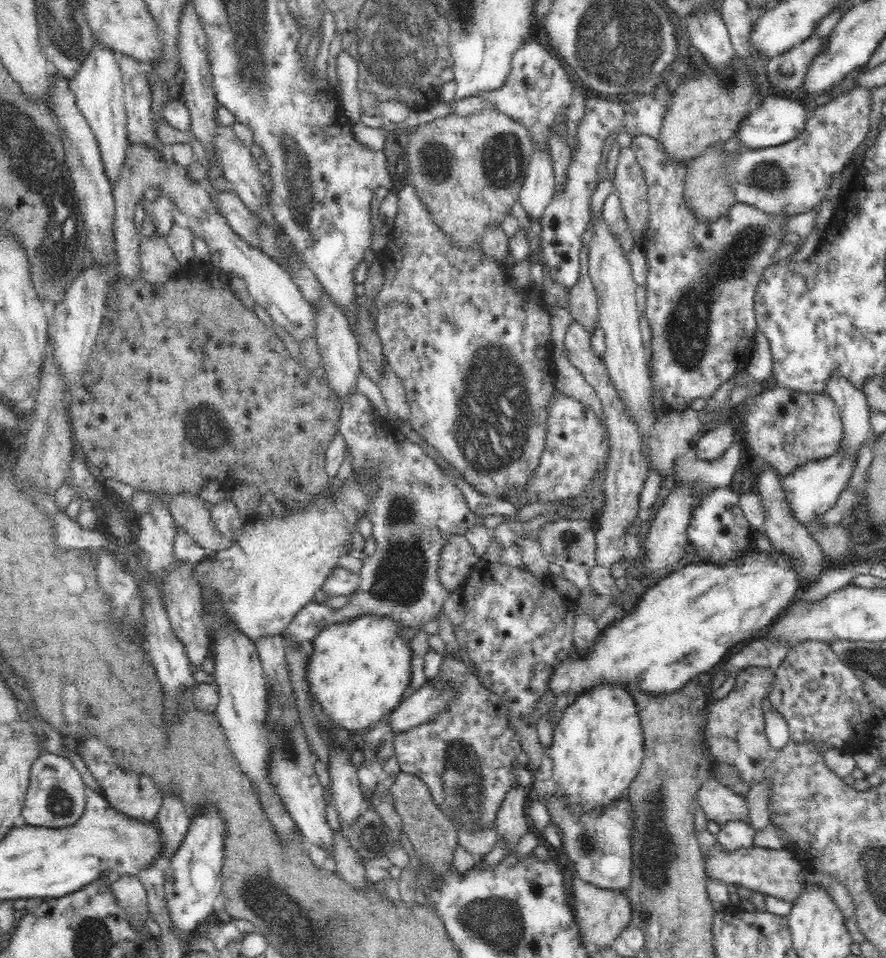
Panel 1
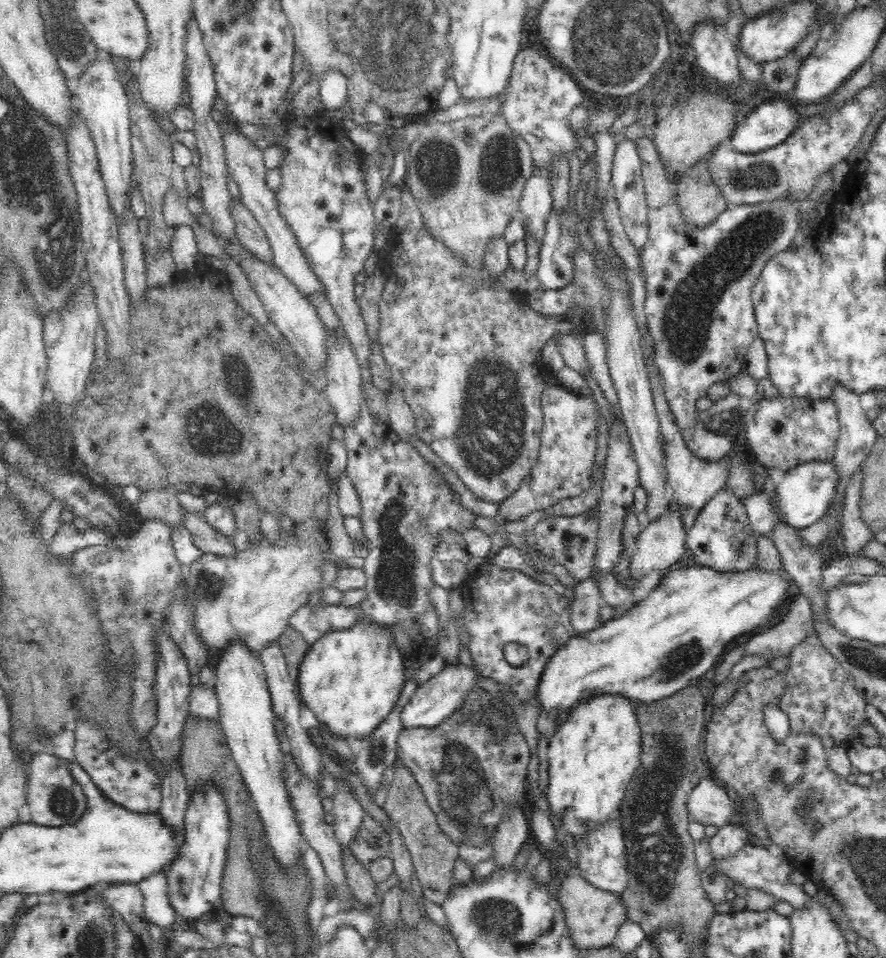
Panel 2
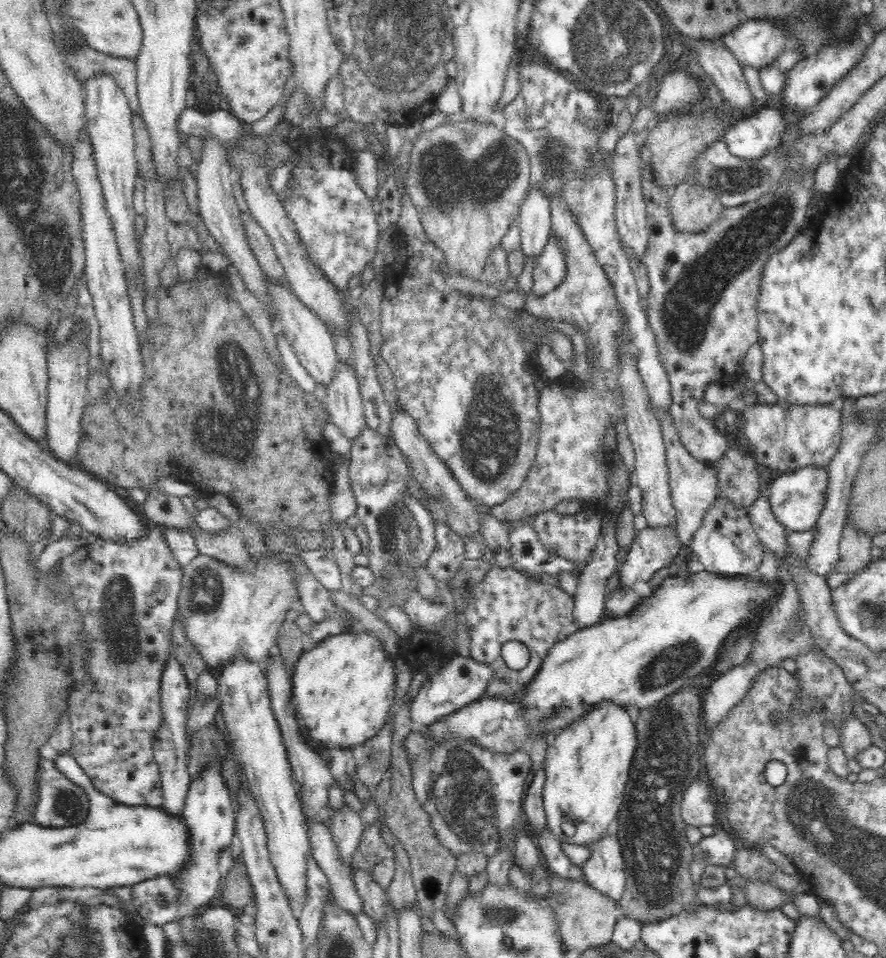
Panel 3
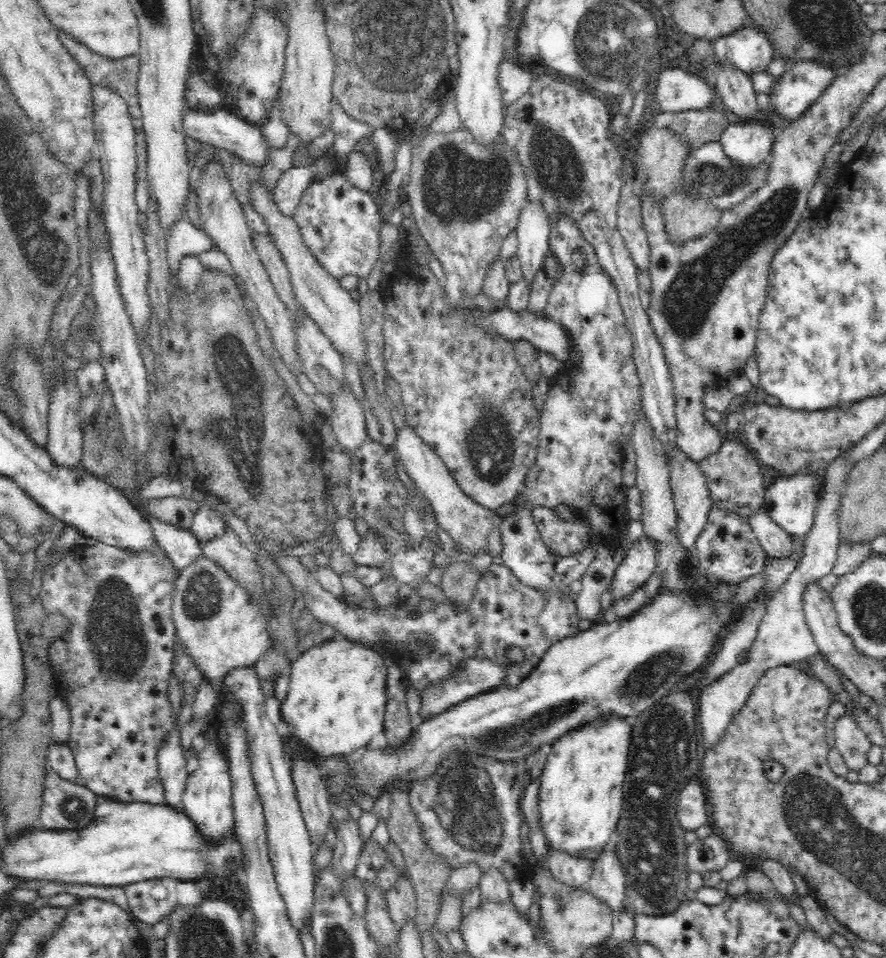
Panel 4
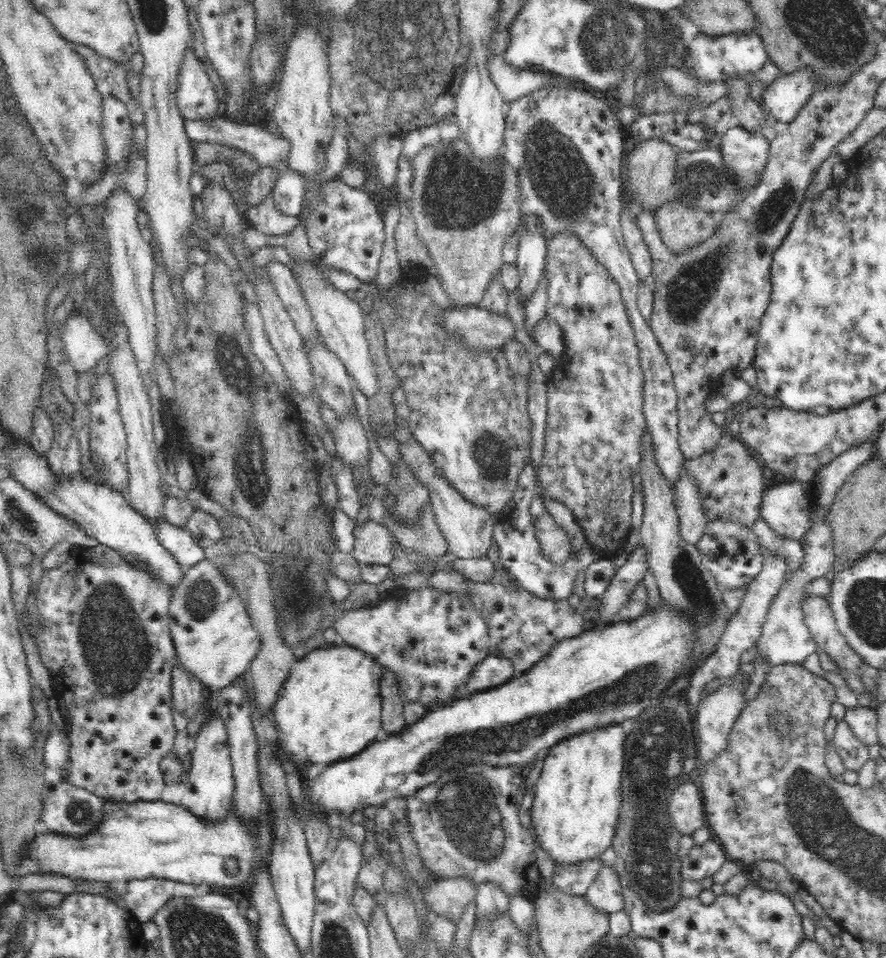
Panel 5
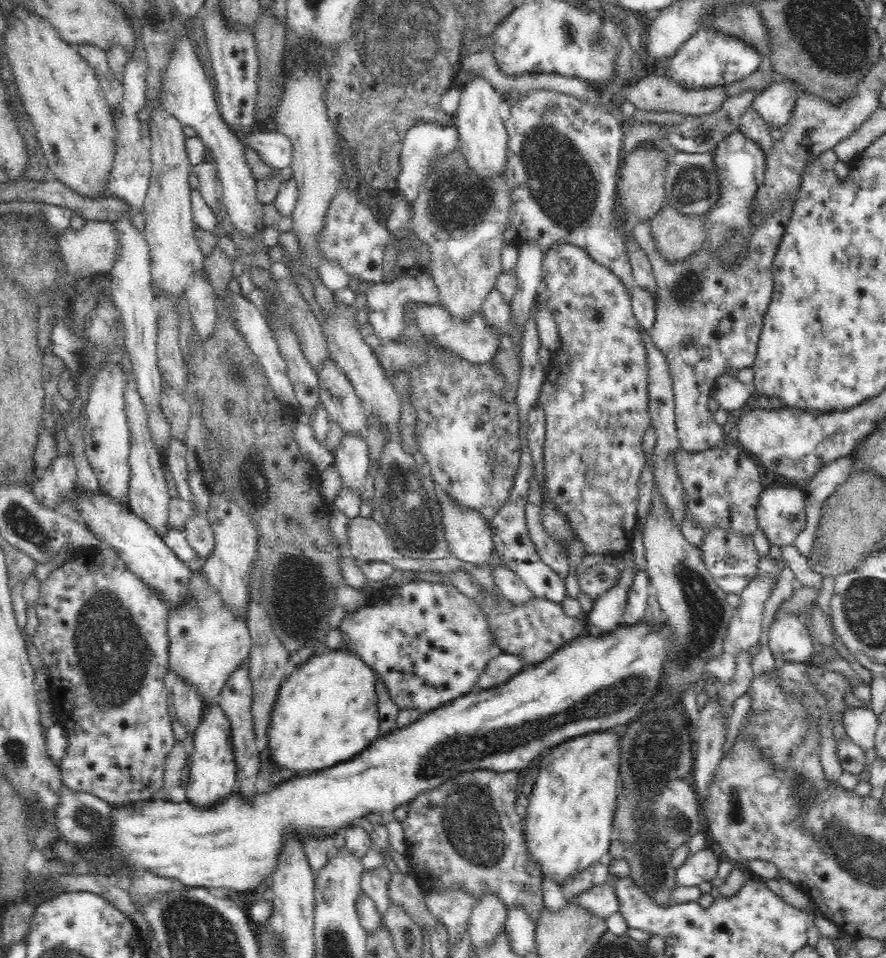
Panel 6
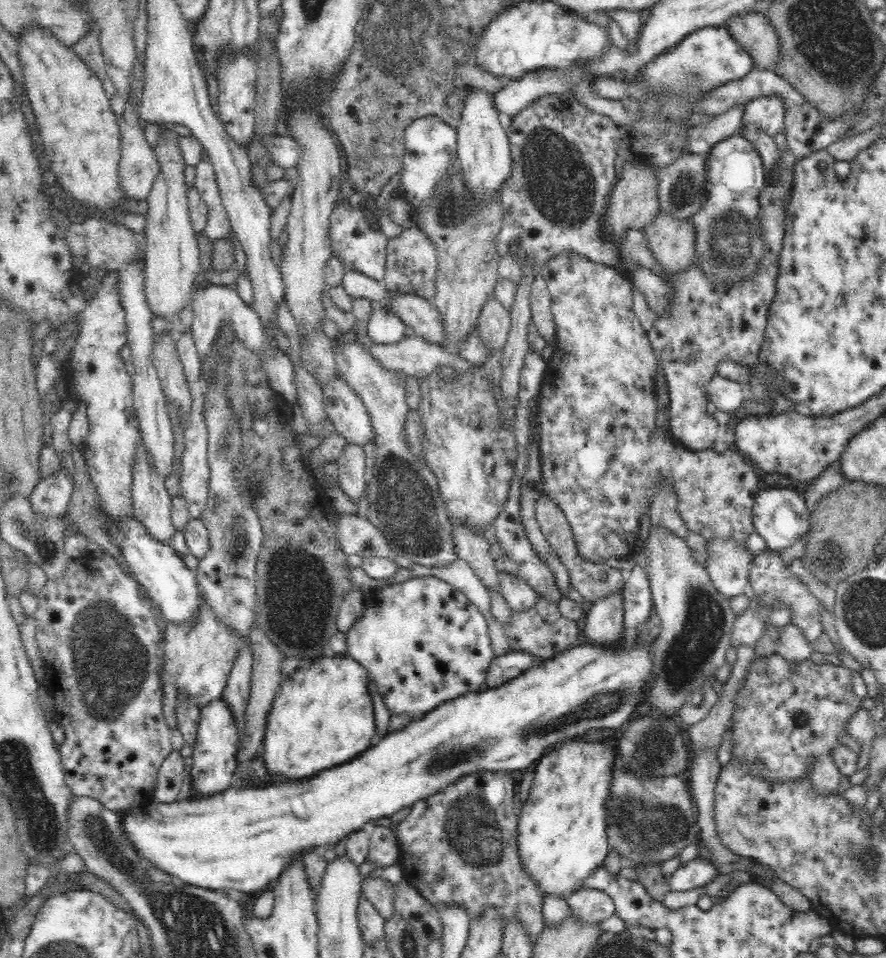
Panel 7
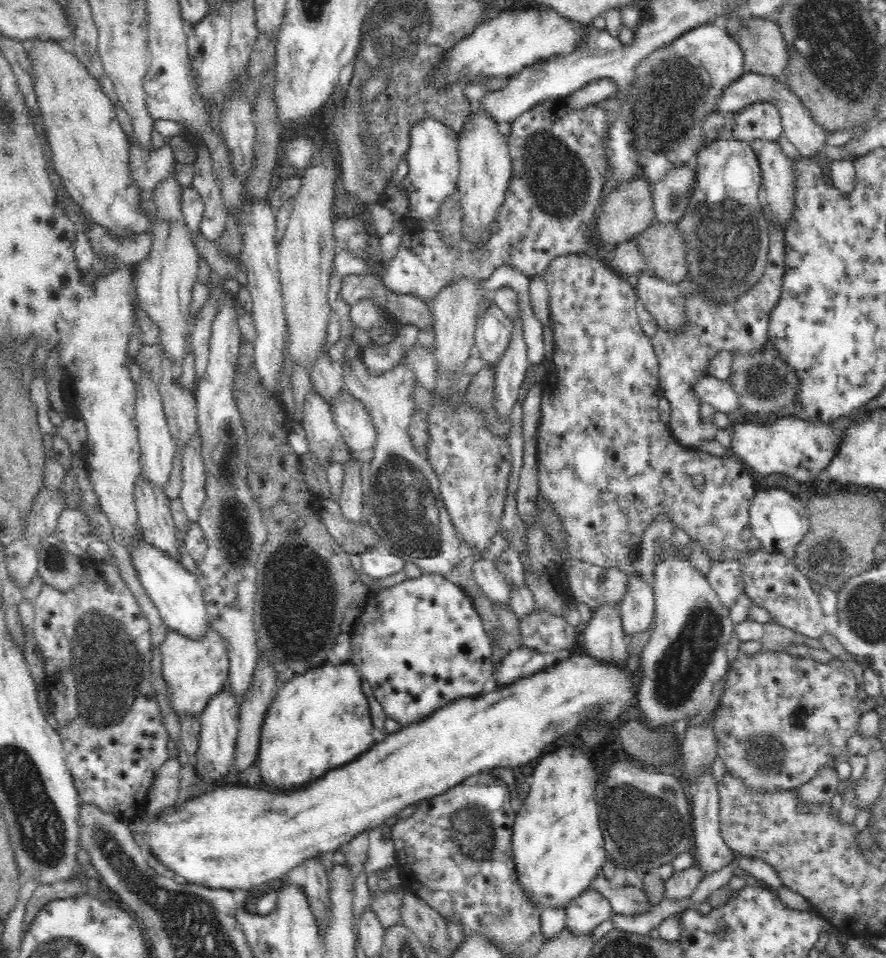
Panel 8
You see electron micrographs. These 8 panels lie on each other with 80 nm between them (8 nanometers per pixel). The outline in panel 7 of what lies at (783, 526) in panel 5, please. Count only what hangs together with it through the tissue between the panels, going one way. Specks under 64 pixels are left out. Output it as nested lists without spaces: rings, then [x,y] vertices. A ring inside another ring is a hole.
[[[790,488],[762,489],[756,506],[754,506],[754,525],[756,531],[765,538],[771,551],[780,553],[795,544],[798,538],[810,532],[811,515],[805,506],[805,496],[802,490]]]

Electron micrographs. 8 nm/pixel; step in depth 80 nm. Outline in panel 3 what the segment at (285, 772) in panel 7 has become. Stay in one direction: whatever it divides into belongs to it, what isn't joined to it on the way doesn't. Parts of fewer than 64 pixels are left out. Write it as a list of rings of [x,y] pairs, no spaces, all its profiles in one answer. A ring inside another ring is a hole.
[[[359,626],[324,638],[312,644],[302,653],[296,663],[293,674],[294,702],[299,718],[305,721],[304,728],[310,738],[320,749],[330,747],[348,747],[356,742],[372,738],[380,728],[387,725],[390,709],[397,696],[397,672],[395,656],[388,656],[384,642],[374,634]]]

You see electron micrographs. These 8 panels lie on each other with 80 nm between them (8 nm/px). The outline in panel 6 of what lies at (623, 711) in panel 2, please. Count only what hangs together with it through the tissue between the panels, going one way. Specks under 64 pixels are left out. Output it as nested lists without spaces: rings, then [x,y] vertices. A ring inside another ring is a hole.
[[[610,728],[566,739],[548,750],[533,791],[528,796],[525,831],[530,850],[541,864],[541,870],[549,872],[556,881],[592,862],[605,859],[609,854],[612,833],[616,830],[614,816],[617,816],[618,794],[621,792],[621,782],[618,784],[620,762],[620,736]]]

